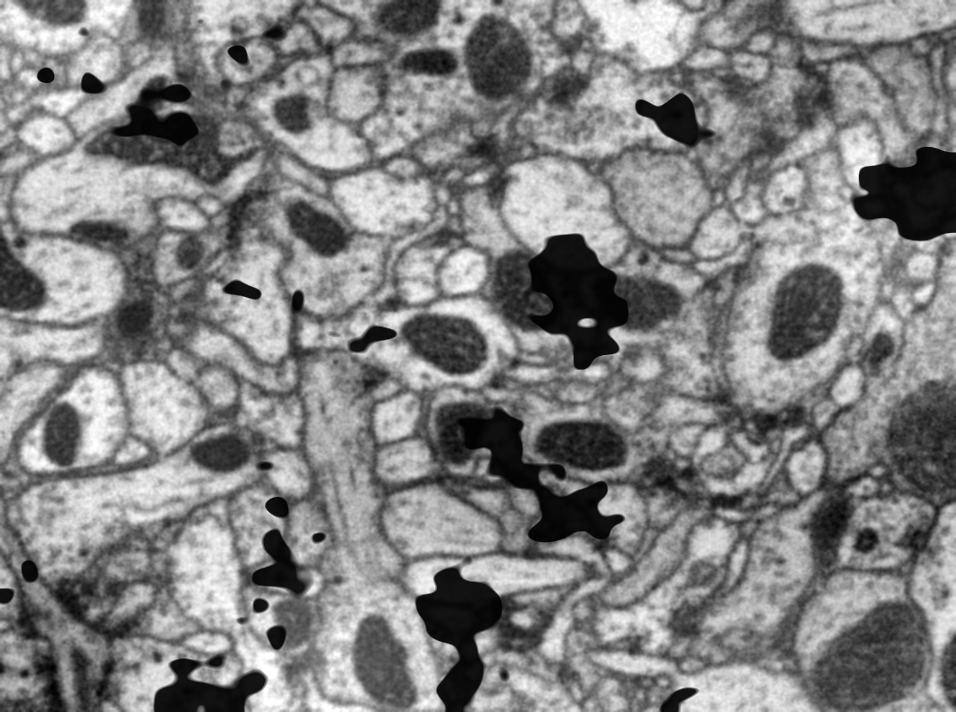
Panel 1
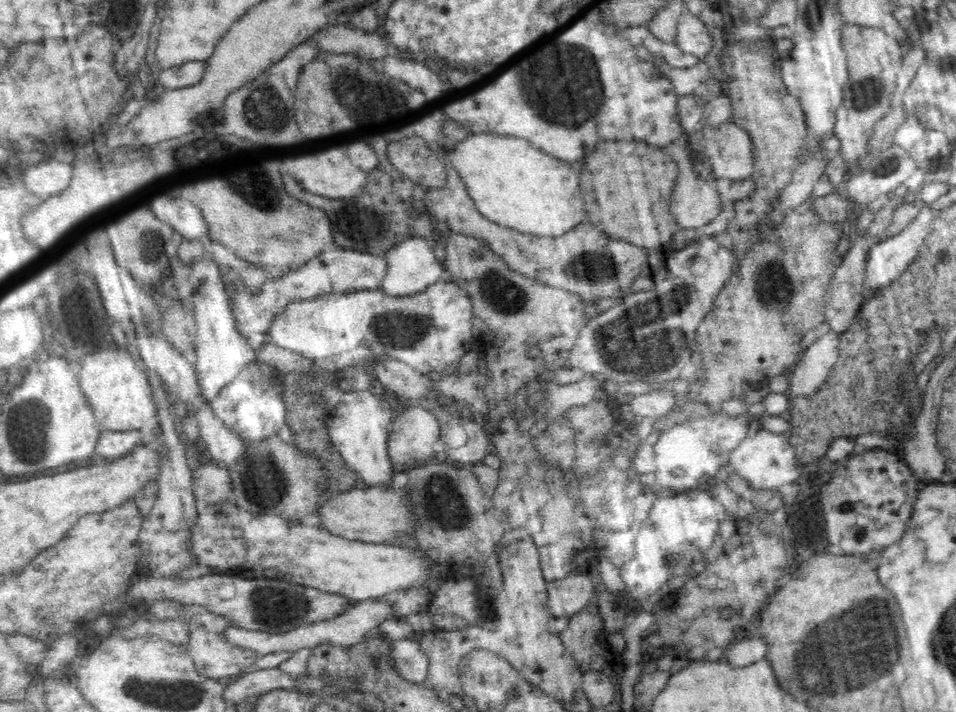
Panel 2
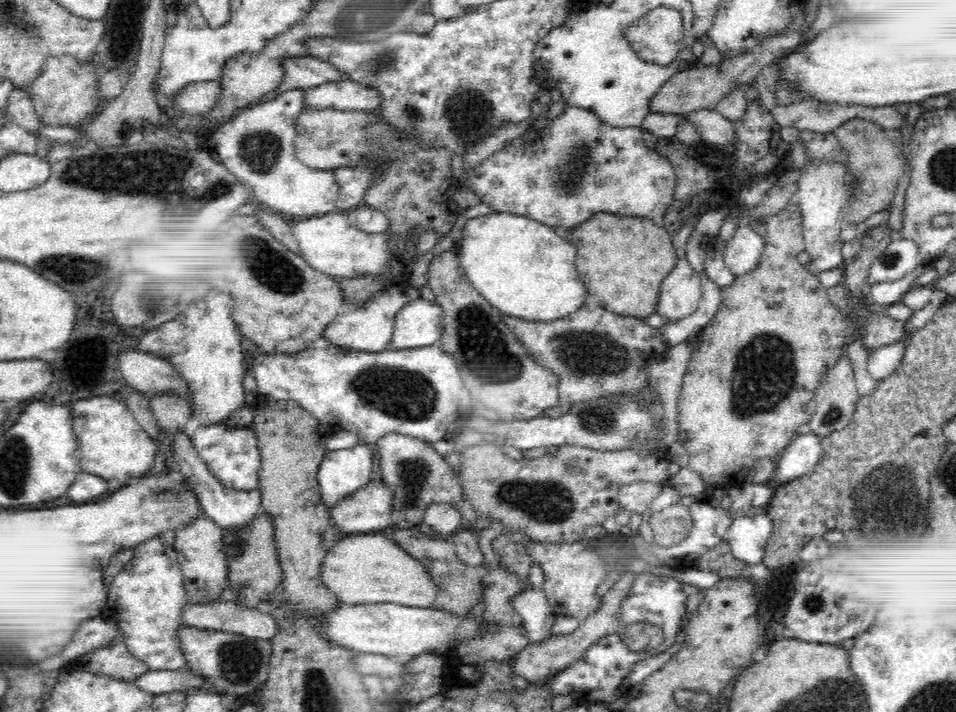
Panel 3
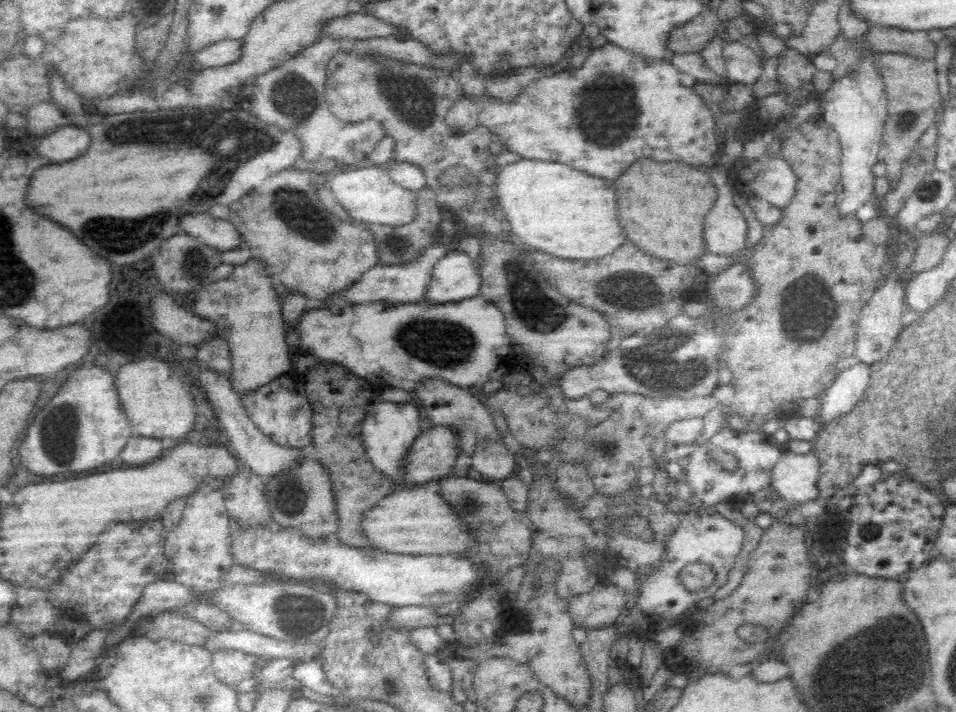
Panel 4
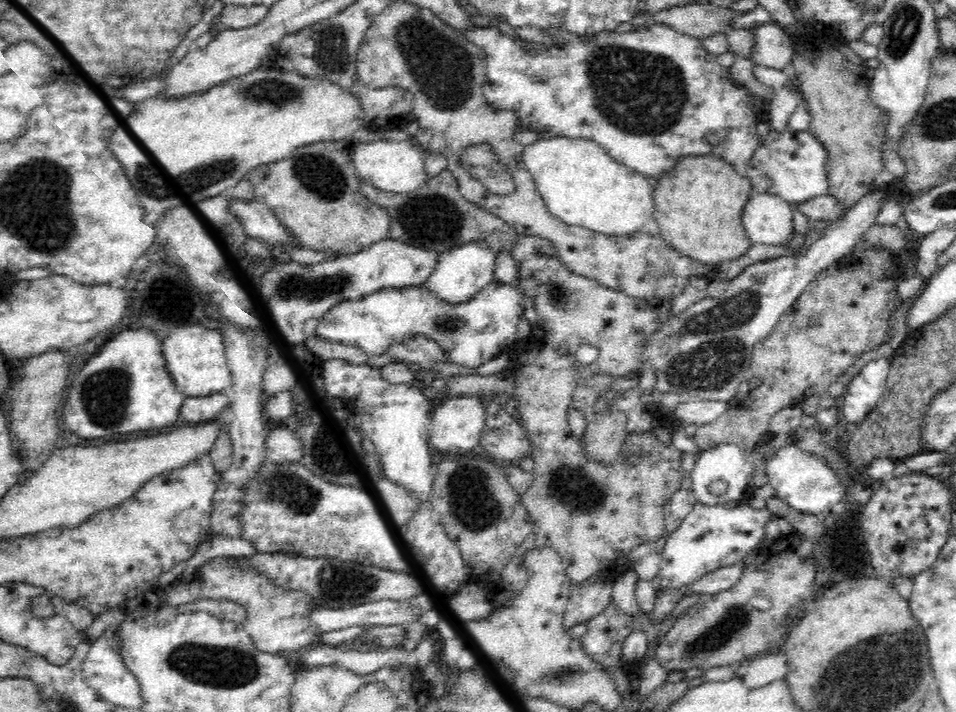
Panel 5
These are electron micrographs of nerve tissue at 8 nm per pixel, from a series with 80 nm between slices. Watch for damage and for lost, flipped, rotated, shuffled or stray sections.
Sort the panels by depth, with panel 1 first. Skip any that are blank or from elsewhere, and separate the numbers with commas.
1, 3, 4, 2, 5

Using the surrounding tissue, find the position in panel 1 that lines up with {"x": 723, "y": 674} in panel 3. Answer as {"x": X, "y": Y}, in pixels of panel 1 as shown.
{"x": 780, "y": 610}

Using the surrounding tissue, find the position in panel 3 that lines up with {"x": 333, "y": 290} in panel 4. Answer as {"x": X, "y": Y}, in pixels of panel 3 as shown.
{"x": 291, "y": 335}

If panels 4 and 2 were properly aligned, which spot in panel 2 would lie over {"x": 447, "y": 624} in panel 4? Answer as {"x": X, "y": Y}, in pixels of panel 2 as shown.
{"x": 424, "y": 613}

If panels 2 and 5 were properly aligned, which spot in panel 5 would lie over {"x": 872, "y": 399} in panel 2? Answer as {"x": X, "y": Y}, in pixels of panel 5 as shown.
{"x": 920, "y": 423}

